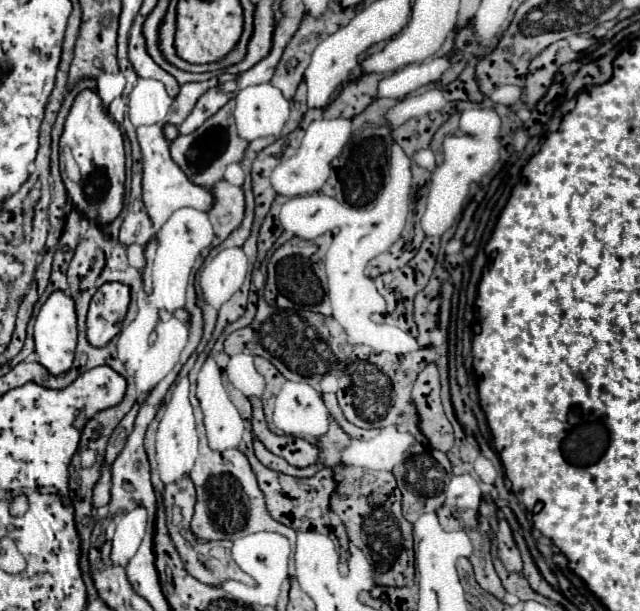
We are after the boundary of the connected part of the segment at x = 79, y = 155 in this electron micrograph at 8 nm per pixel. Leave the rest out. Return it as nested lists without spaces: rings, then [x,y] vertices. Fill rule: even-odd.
[[[84,89],[74,99],[74,105],[66,117],[64,133],[60,137],[60,147],[68,147],[78,169],[80,181],[64,179],[68,195],[78,211],[82,211],[90,221],[106,225],[118,217],[122,211],[124,197],[124,141],[120,127],[102,109],[102,99],[96,91]]]

